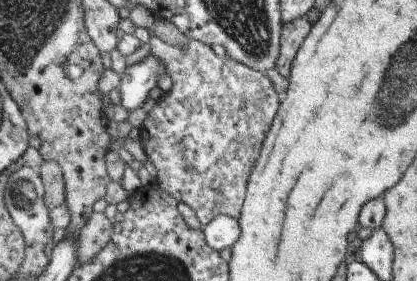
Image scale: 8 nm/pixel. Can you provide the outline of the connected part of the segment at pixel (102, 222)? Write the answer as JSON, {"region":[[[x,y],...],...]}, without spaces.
{"region":[[[96,212],[88,220],[79,235],[79,263],[85,264],[95,258],[104,246],[111,242],[115,223],[106,217],[106,213]]]}

